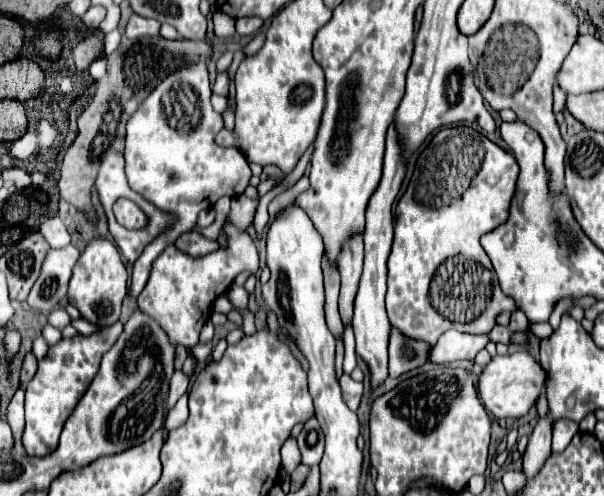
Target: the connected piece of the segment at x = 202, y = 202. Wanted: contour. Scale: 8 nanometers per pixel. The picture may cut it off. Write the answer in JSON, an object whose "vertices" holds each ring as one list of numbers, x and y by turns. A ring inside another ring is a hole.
{"vertices":[[203,59,195,65,185,65,175,75,167,77,129,119,125,141,125,175,129,187,161,211,175,215,175,221,157,235,133,263,133,299,143,291,155,259,165,247,175,243,181,233,187,233,197,225,197,217,203,209,211,209,225,193,241,195,245,191,251,169,239,149,215,143,215,137,223,127,223,117,211,107,211,85]]}

